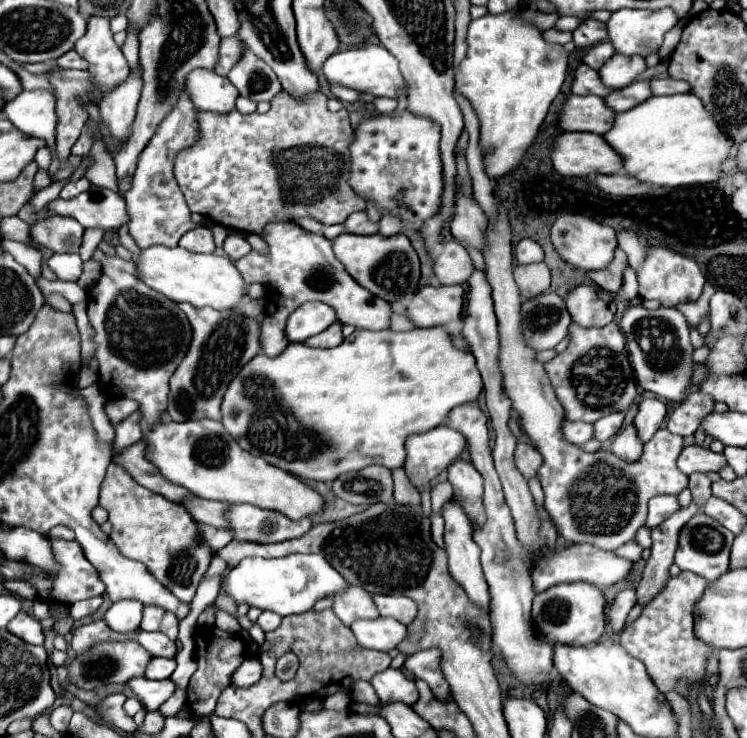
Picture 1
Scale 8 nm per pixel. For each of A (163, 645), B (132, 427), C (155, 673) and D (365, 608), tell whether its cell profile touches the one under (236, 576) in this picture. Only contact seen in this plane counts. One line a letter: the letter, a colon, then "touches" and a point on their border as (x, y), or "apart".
A: apart
B: apart
C: apart
D: touches (341, 592)

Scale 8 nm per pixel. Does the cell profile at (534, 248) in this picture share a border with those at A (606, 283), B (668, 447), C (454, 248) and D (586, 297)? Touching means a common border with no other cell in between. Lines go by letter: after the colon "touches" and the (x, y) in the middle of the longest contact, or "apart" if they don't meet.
A: apart
B: touches (512, 254)
C: apart
D: apart

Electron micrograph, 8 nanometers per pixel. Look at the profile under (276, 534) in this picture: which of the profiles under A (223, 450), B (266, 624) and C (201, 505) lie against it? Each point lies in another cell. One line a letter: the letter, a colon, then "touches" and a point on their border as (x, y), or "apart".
A: touches (270, 509)
B: apart
C: touches (225, 518)

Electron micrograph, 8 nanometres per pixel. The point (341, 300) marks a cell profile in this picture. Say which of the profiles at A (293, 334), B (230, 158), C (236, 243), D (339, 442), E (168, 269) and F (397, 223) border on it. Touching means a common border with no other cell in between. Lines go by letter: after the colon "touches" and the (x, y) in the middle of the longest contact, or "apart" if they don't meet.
A: touches (301, 305)
B: touches (276, 221)
C: touches (243, 256)
D: touches (372, 329)
E: touches (240, 273)
F: apart

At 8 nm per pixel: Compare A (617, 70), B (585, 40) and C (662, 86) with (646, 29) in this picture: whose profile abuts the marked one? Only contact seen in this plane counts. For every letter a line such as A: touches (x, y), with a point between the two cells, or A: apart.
A: touches (631, 55)
B: touches (606, 30)
C: apart

